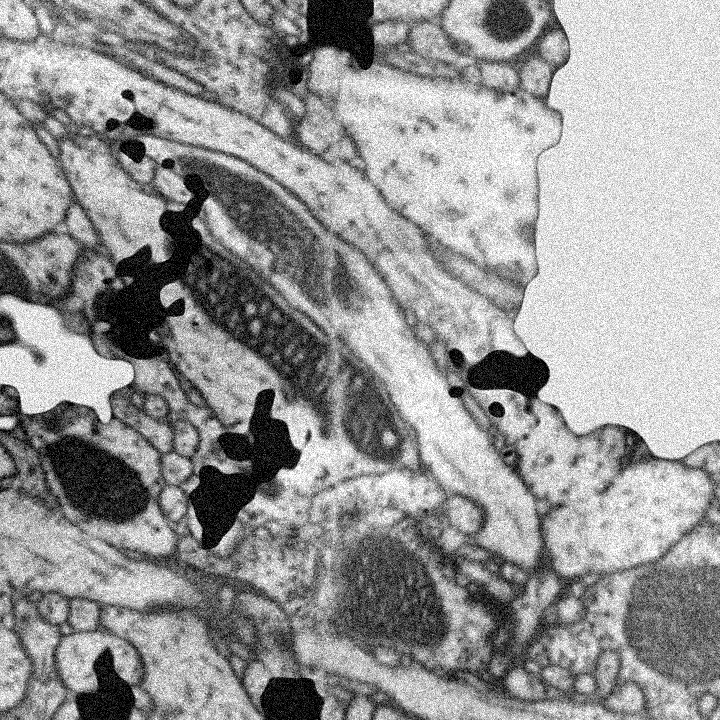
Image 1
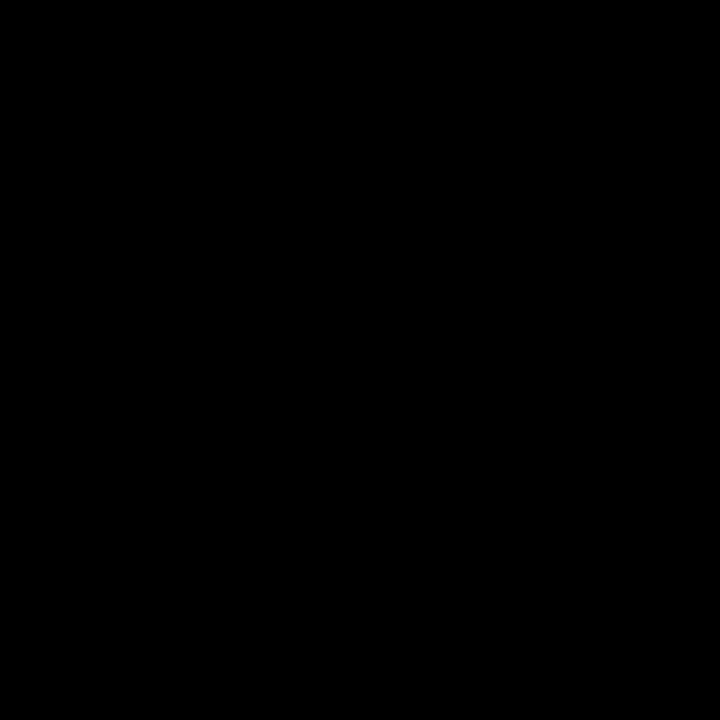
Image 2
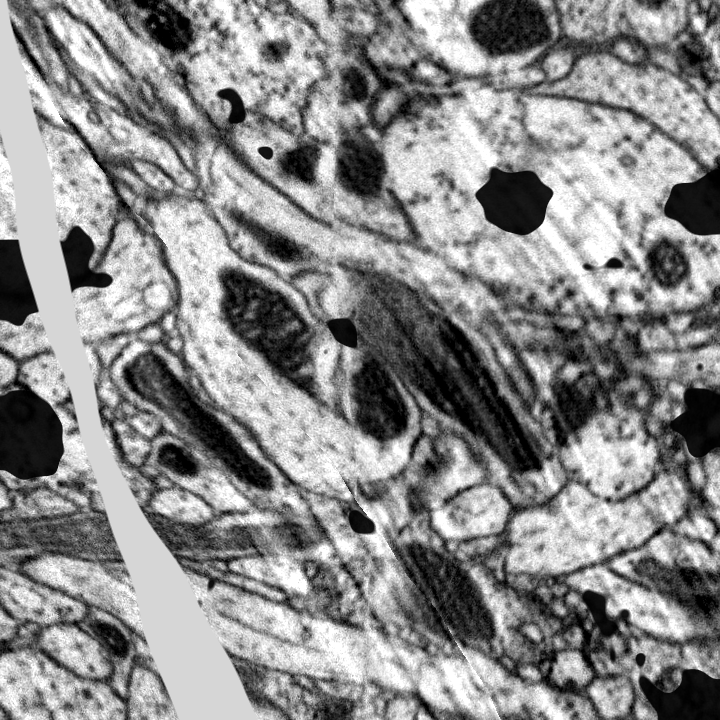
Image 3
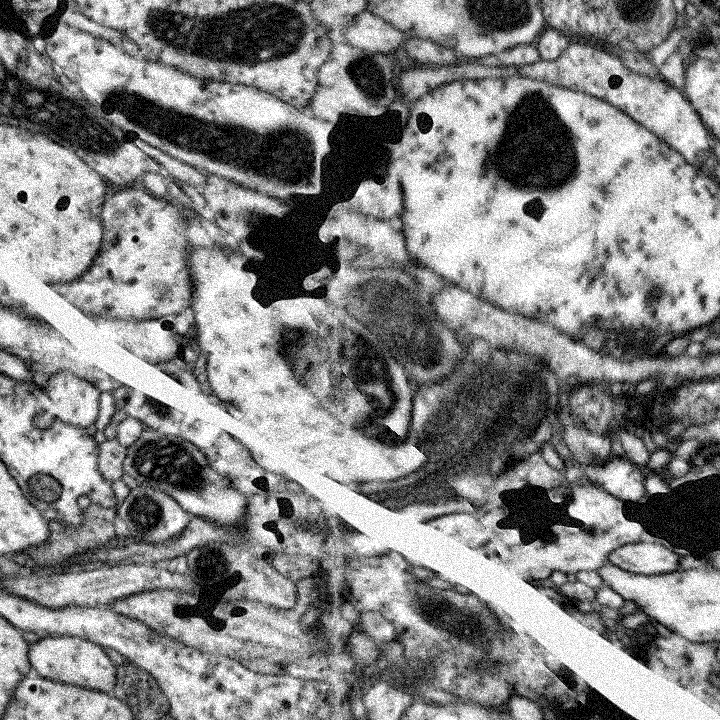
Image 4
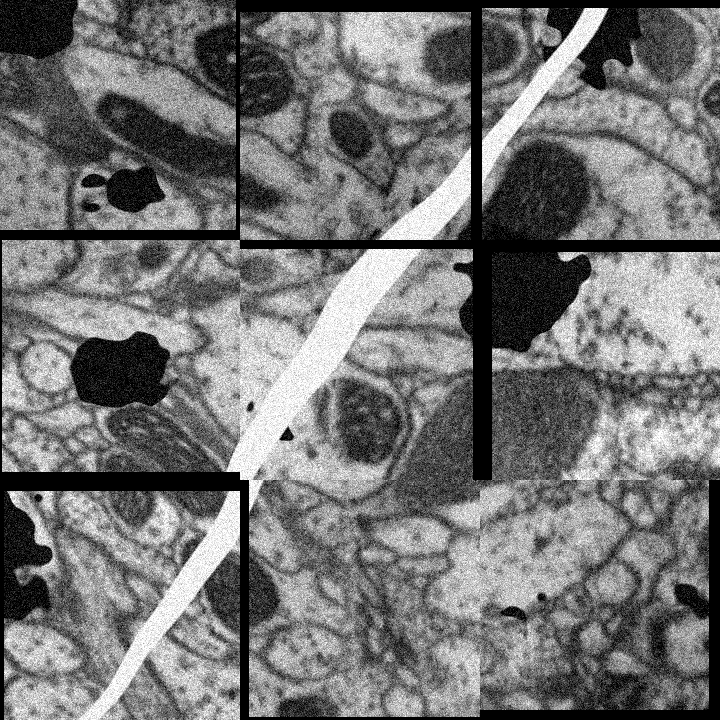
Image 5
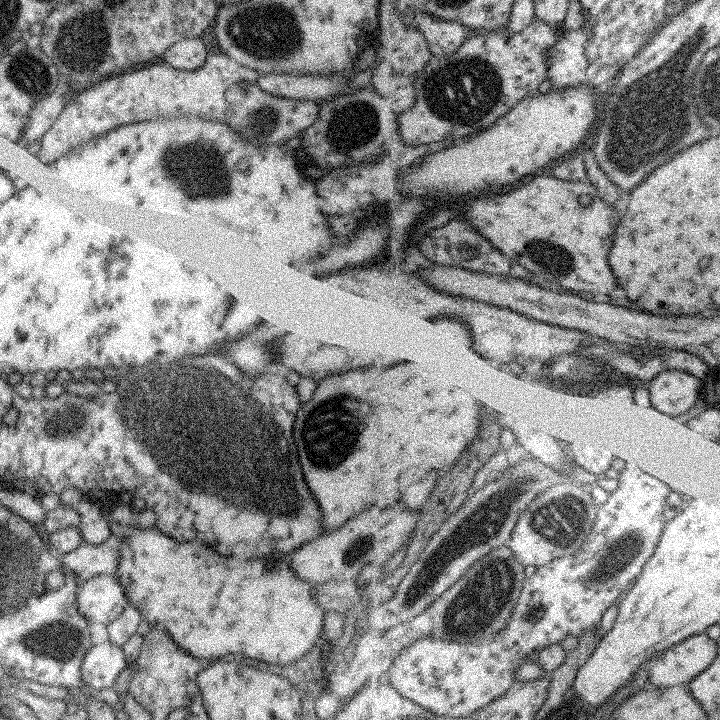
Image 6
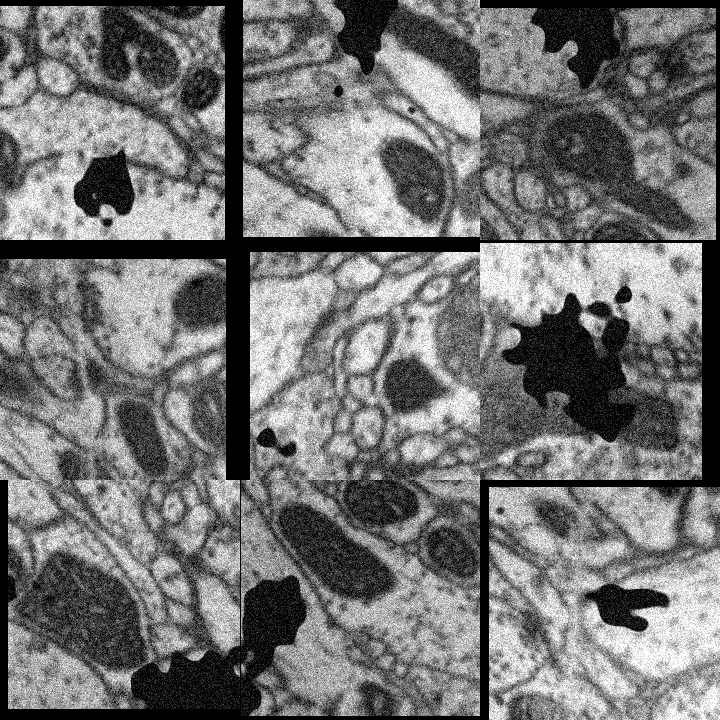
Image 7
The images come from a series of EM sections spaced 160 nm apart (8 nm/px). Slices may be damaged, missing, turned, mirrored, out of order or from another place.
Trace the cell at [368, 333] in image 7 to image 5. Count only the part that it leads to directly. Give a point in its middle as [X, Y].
[613, 584]

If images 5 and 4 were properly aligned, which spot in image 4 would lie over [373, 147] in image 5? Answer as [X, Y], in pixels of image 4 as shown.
[400, 103]

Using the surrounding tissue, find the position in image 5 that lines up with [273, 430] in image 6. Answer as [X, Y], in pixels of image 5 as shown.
[440, 425]

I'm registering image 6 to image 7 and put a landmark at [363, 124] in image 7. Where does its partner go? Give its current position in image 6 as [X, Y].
[365, 386]

